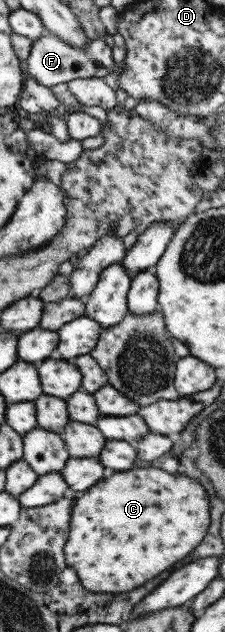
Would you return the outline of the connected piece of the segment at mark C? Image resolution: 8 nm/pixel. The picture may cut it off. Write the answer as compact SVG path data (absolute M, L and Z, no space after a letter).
M129 469L129 471L114 472L107 478L101 478L95 482L91 487L88 487L83 496L75 498L75 503L72 505L71 515L69 518L69 533L63 546L63 557L65 566L71 567L79 579L79 583L91 591L91 593L123 593L123 591L131 591L139 585L143 585L145 581L153 579L155 575L159 575L161 571L165 571L169 565L173 565L175 561L183 559L185 555L190 554L191 551L197 547L201 538L205 536L208 528L209 519L209 505L207 505L207 495L203 491L203 487L199 483L195 483L193 479L187 479L187 475L167 475L161 469Z

